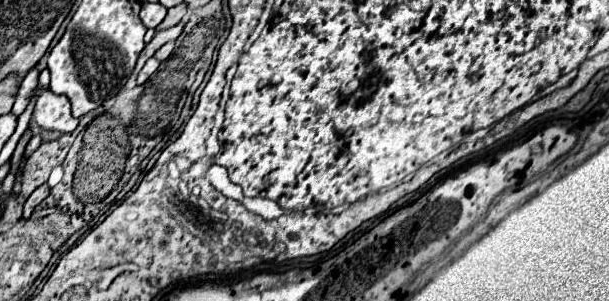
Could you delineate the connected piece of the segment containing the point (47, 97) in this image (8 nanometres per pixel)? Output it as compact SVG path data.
M34 88L30 100L34 100L32 118L44 130L72 132L80 122L70 112L70 100L66 100L66 96L58 96L50 92L50 88L44 88L44 90Z

